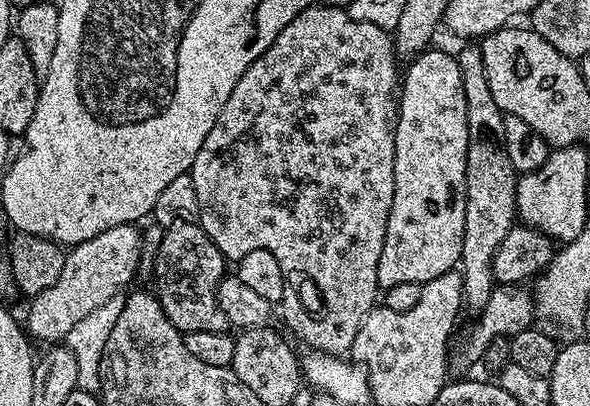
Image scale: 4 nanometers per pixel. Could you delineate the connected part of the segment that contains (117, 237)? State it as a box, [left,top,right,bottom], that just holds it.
[24,224,143,343]

